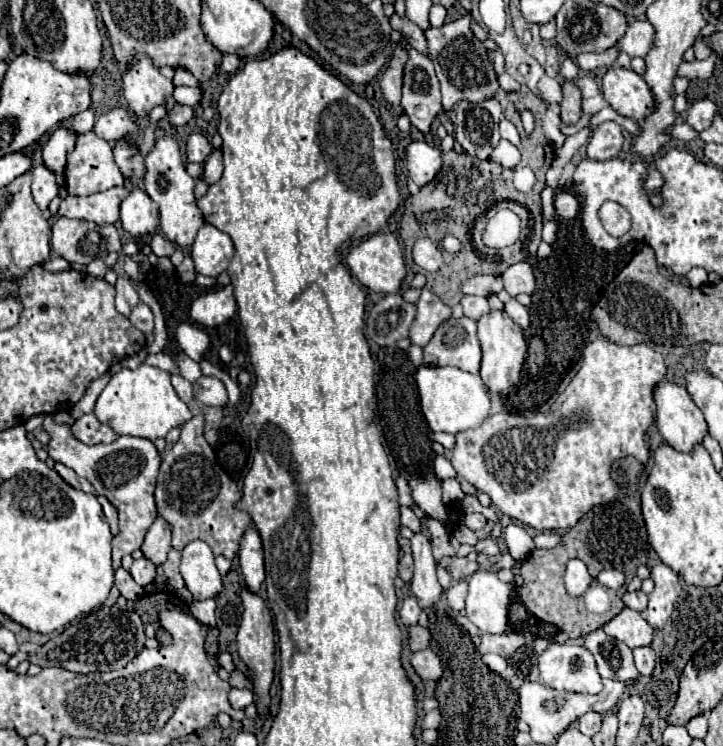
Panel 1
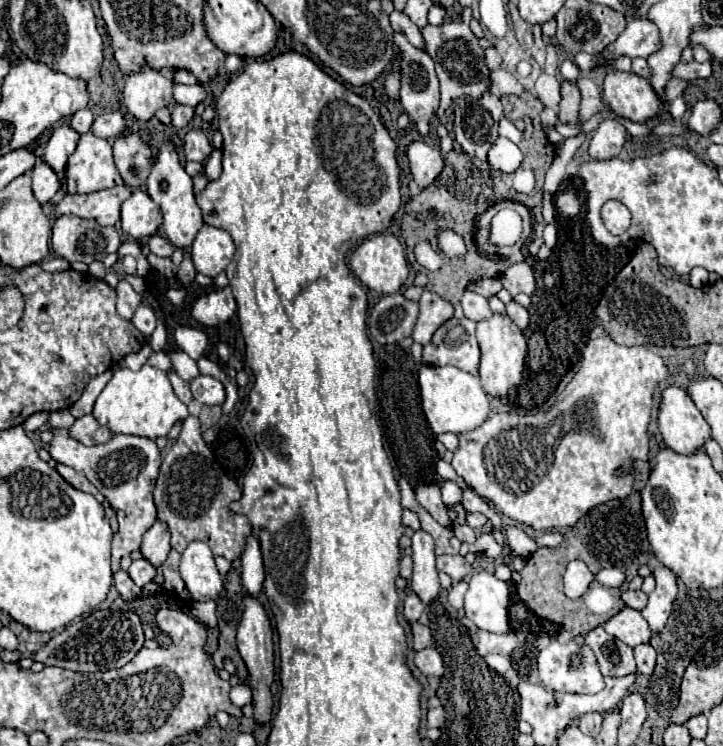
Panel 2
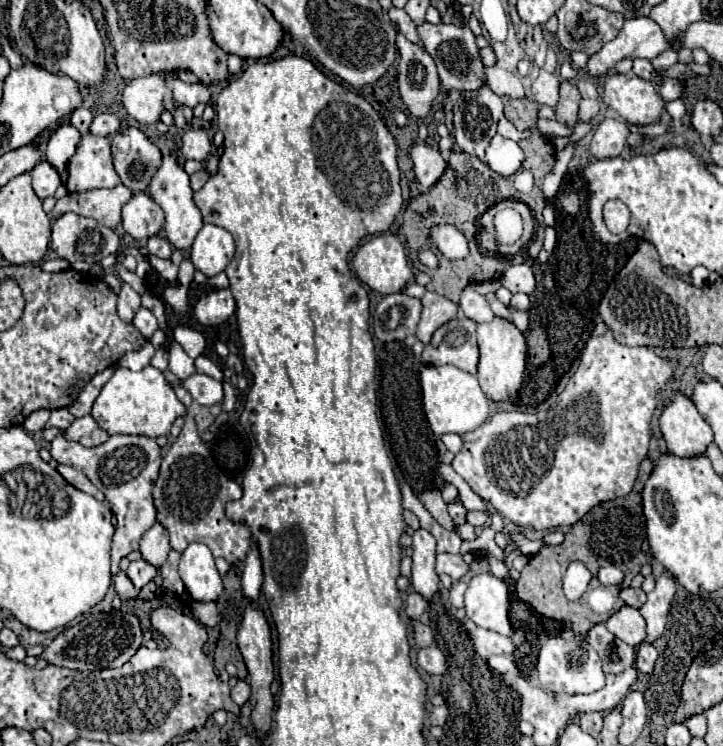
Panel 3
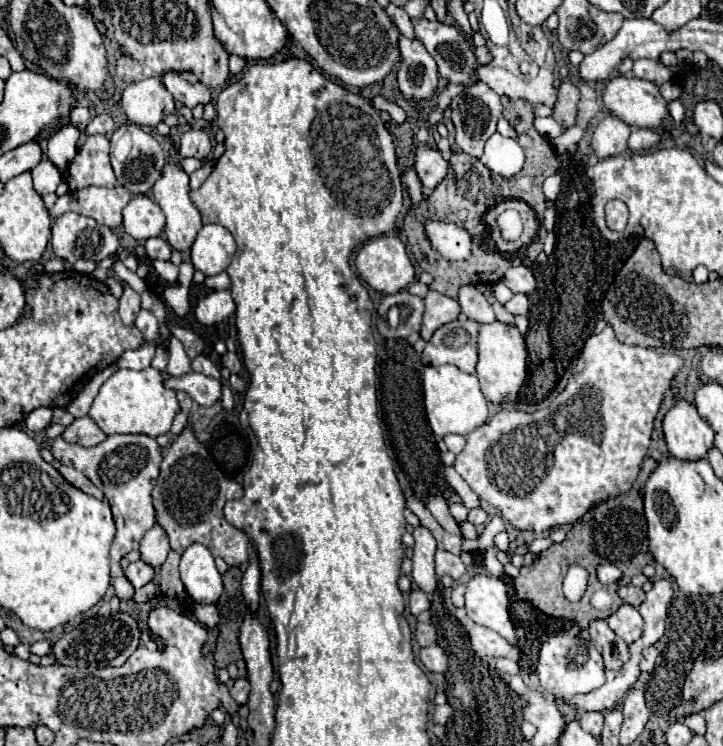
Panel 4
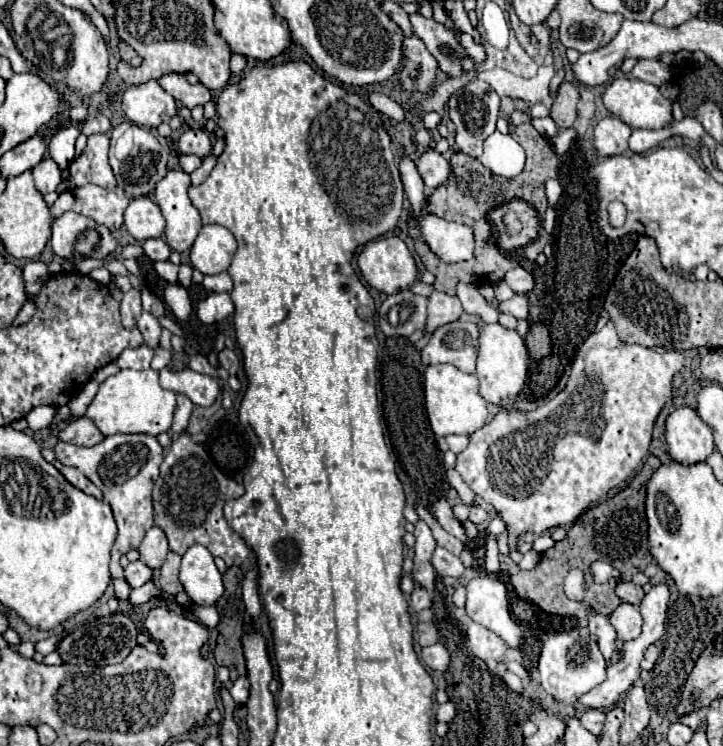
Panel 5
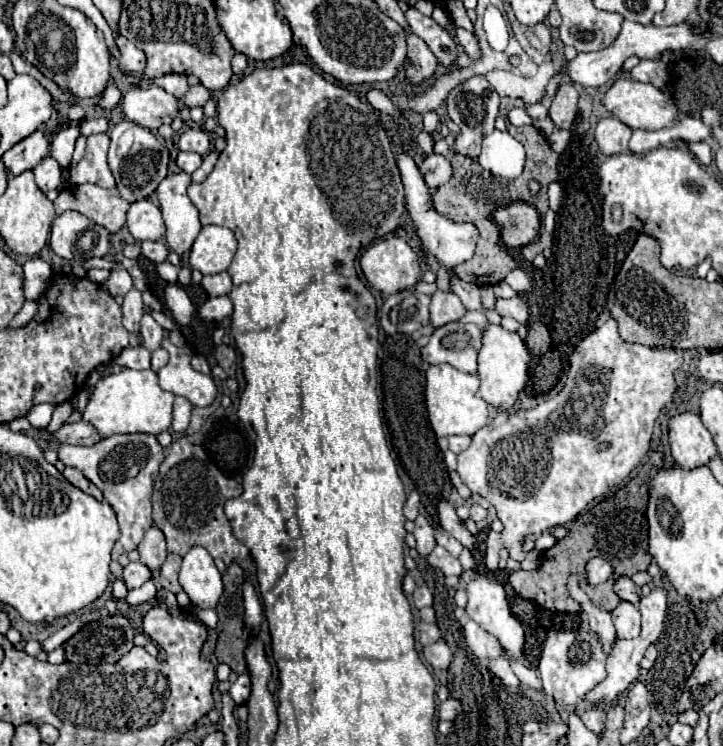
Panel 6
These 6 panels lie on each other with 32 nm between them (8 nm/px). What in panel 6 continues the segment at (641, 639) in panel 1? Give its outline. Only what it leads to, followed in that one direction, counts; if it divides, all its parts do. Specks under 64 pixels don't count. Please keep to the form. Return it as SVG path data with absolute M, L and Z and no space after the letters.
M630 602L618 604L618 608L612 612L612 622L618 638L636 638L640 634L640 612Z

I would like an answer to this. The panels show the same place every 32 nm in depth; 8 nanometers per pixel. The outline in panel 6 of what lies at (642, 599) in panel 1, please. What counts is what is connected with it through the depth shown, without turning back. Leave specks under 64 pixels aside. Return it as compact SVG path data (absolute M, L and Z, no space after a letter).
M620 576L620 578L616 580L614 592L616 592L622 600L632 602L634 606L638 606L638 602L642 600L642 590L640 590L640 586L636 586L636 584L634 584L630 578L626 578L626 576Z

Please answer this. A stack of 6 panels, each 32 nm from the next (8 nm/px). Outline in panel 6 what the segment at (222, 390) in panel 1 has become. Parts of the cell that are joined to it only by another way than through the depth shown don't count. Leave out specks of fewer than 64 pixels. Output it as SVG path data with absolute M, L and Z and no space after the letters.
M164 332L162 346L170 352L170 362L158 372L160 386L172 394L188 398L194 406L210 406L218 394L214 378L192 370L190 352L186 348L176 348L170 342L169 332Z

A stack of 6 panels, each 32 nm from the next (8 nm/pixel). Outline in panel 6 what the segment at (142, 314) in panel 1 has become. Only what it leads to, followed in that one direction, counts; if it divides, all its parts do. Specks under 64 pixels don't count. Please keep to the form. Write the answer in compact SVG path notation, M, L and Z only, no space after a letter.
M144 314L142 320L140 320L140 334L142 334L142 346L146 346L148 350L156 350L160 348L160 342L162 342L162 326L150 316L150 314Z

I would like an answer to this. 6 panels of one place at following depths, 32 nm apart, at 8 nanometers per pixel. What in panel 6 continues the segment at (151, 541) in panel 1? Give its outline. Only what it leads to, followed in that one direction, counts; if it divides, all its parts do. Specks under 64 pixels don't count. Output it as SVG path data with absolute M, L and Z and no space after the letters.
M152 526L146 534L144 534L144 540L140 542L138 546L138 552L140 552L140 562L146 564L150 570L158 570L164 560L166 560L166 538L162 534L160 528Z

